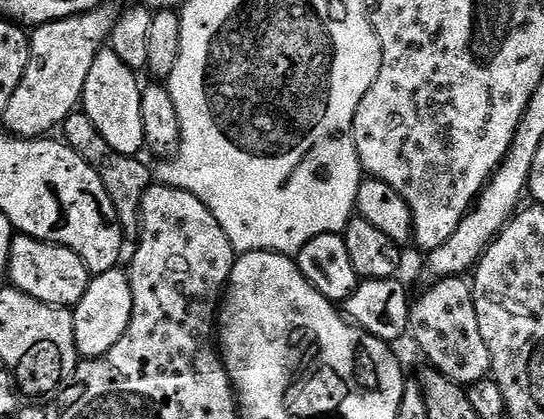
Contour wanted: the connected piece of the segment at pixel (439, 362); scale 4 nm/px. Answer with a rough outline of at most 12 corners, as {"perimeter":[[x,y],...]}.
{"perimeter":[[441,279],[412,303],[427,362],[461,385],[492,357],[469,280]]}

